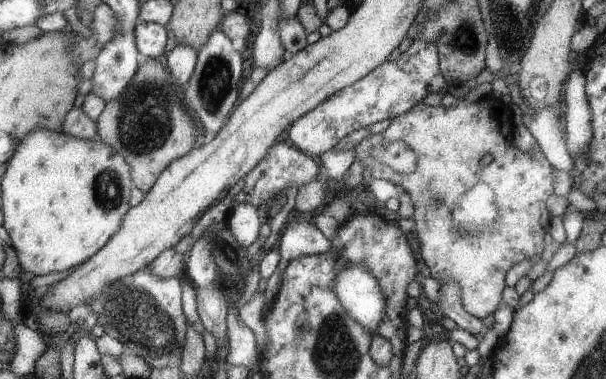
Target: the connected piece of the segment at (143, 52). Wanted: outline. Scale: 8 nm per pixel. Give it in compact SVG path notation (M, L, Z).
M136 23L134 26L134 43L140 58L162 58L167 42L167 28L157 23Z

